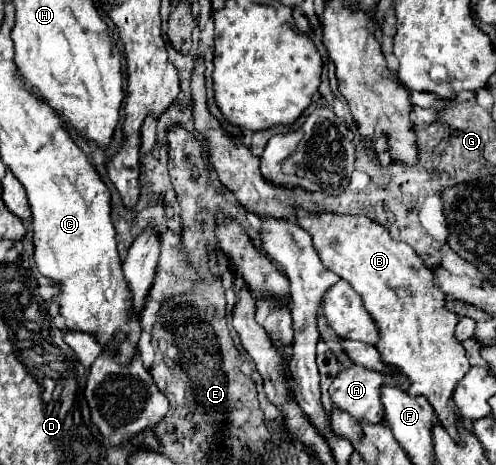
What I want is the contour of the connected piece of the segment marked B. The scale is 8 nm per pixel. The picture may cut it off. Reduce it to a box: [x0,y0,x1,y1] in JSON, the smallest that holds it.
[295,208,469,438]

